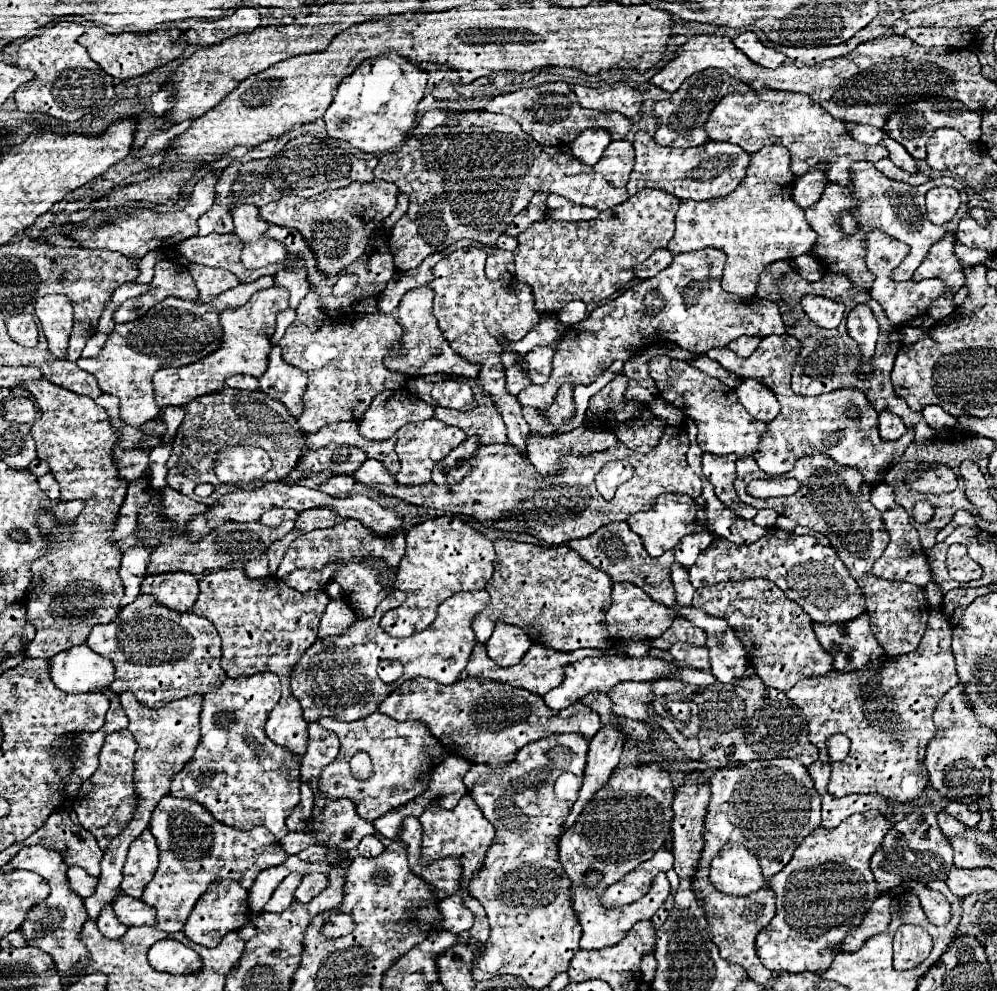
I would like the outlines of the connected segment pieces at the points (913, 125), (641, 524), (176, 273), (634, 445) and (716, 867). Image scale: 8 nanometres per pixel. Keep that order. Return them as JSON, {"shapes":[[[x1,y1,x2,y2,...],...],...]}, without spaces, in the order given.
{"shapes":[[[931,98,931,100,923,100,923,102,917,102,915,106,903,106,903,110,895,110,895,114,891,114,891,122,887,124,887,136,895,138,899,144,903,144,907,148,907,152,915,158,915,160,925,160,927,158,927,140,931,138,931,134,937,130,937,128,943,128,943,126,949,126,949,128,955,128,959,130,967,140,975,142,979,140,979,134,981,134,981,116,963,108,961,102,955,102,955,100,937,100,937,98]],[[663,494,661,504,655,504,655,508,649,512,637,512,635,520,627,520,627,524,635,534,639,534,639,538,643,540,643,546,653,558,661,556,667,550,673,550,679,544,679,540,685,536,699,534,699,532,713,534,705,518,705,508,697,504,693,498,683,494]],[[159,260,155,264,155,278,151,282,149,296,141,296,141,302,127,302,127,312,115,312,113,320,117,324,141,318,149,308,165,300,167,296,177,296,183,300,199,298,199,290,189,274,189,270,173,260]],[[617,374,603,390,599,390,595,396,589,398,589,408,585,412,585,418,593,426,615,434,617,440,623,442,627,448,631,448,631,450,635,450,639,454,649,454,659,444,659,438,661,438,663,430,667,428,667,422,657,418,647,408,647,404,637,402,637,400,627,400,625,398,627,384,629,384,629,378,625,374]],[[725,846,711,862,711,882,725,894,746,896,763,886,757,858,745,846]]]}

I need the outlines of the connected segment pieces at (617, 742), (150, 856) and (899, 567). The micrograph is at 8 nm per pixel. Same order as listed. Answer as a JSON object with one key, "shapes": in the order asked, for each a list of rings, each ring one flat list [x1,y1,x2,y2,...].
{"shapes":[[[605,726,595,734,589,742,589,752,587,752,587,768,585,768,585,778,583,786,579,790,579,798,573,804,567,822,563,822,561,832,573,828,573,822,579,818,581,810,593,800,595,792,605,786,609,780,613,768,619,764,621,750,623,750,623,734,617,726]],[[147,828,129,846,127,862,123,866,123,882,121,882,123,894,141,898,143,888,147,886,147,882,151,882,151,878,157,870,157,864,159,864,157,854,159,854,159,850,157,850,155,838]],[[879,484,873,492,871,492,871,504,881,512,881,518,885,522,885,528,891,536,889,542,889,560,879,560,873,564,873,576,877,578,885,578,885,580,897,580,897,582,911,582,917,586,925,586,931,578,931,570,925,558,925,550,921,548,919,542,919,532,917,528,911,524,911,518,907,514,907,510,899,504,895,504,891,488,885,484]]]}

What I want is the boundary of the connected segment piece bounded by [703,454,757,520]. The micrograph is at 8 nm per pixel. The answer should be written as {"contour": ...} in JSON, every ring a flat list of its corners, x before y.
{"contour":[[703,454,703,476,715,486,717,498,733,510,739,518,751,520,757,510,739,502,739,496,735,494,733,482,735,482,735,460,737,456,713,456,713,454]]}

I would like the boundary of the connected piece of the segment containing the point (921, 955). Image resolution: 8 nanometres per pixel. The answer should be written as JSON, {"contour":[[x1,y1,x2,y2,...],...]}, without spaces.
{"contour":[[919,928,919,936,915,936,915,942,899,942,899,948,895,946,895,970,909,970,919,966,933,950,933,938,927,934,927,930]]}

